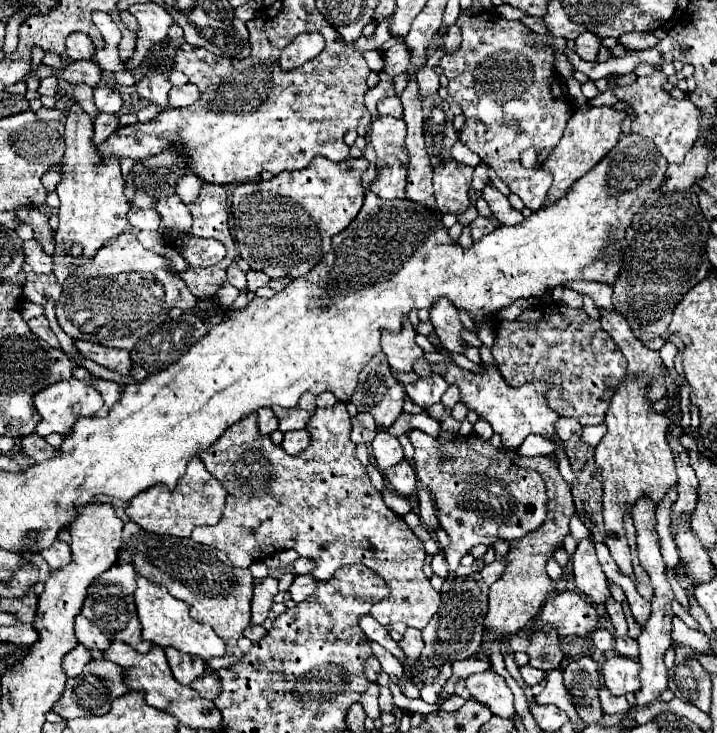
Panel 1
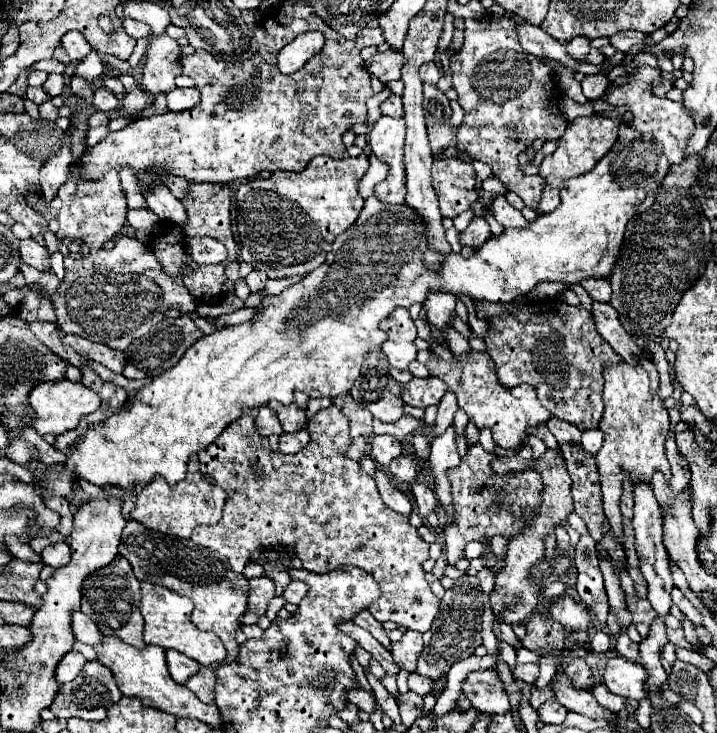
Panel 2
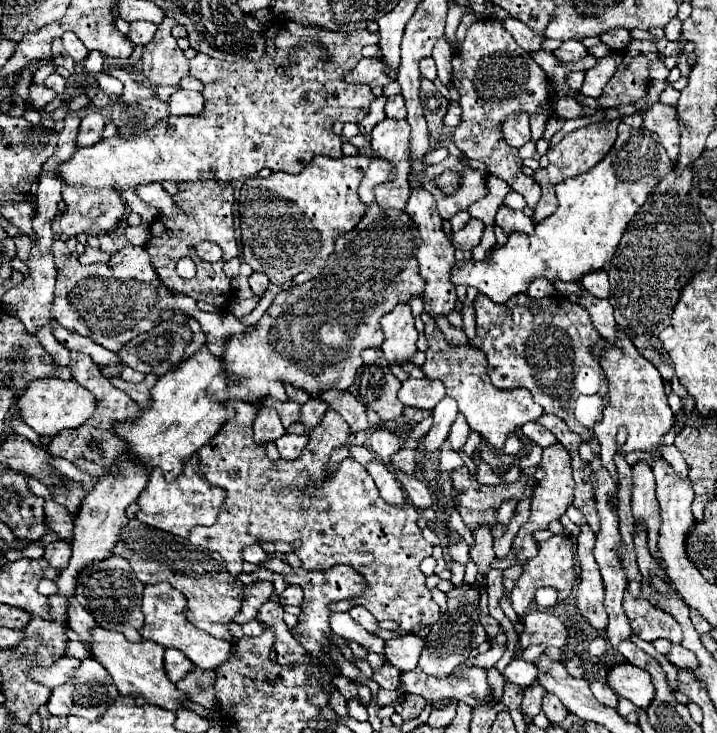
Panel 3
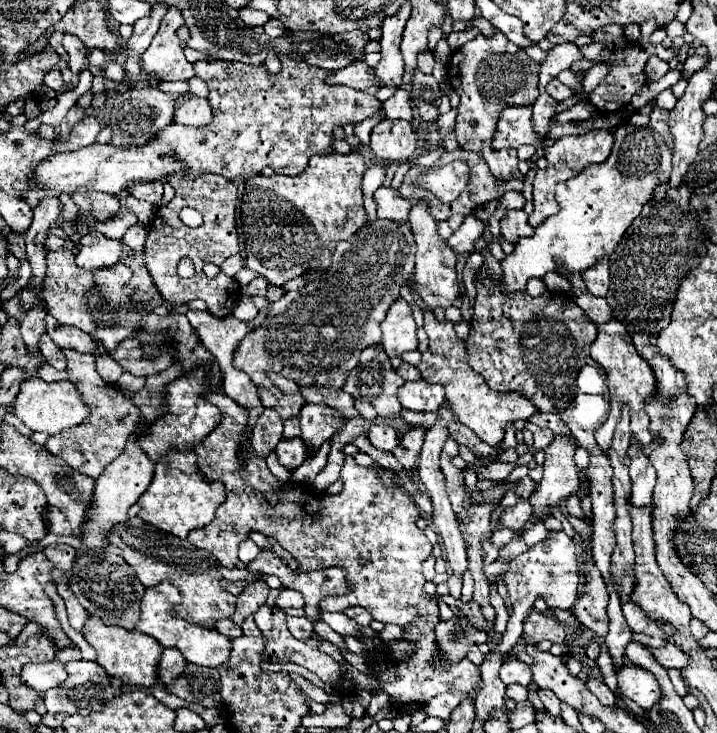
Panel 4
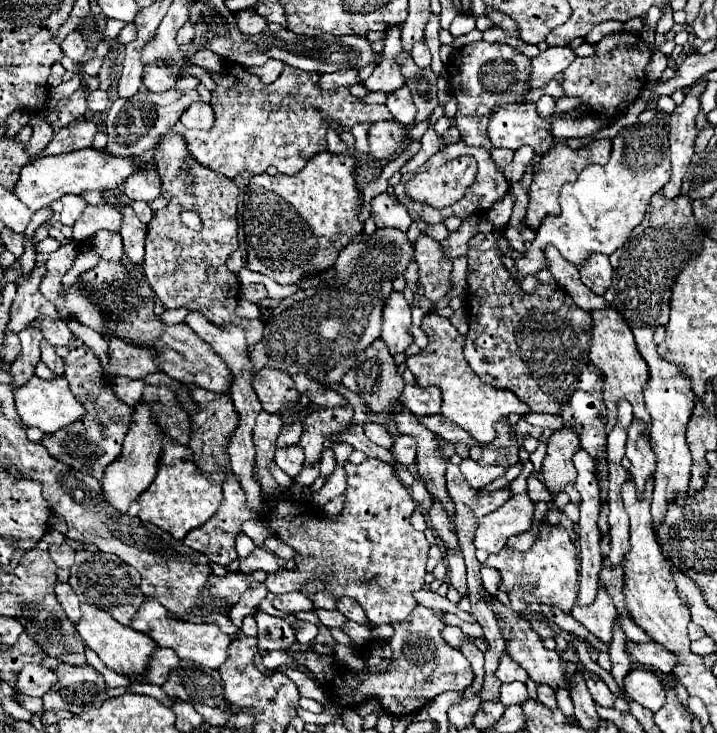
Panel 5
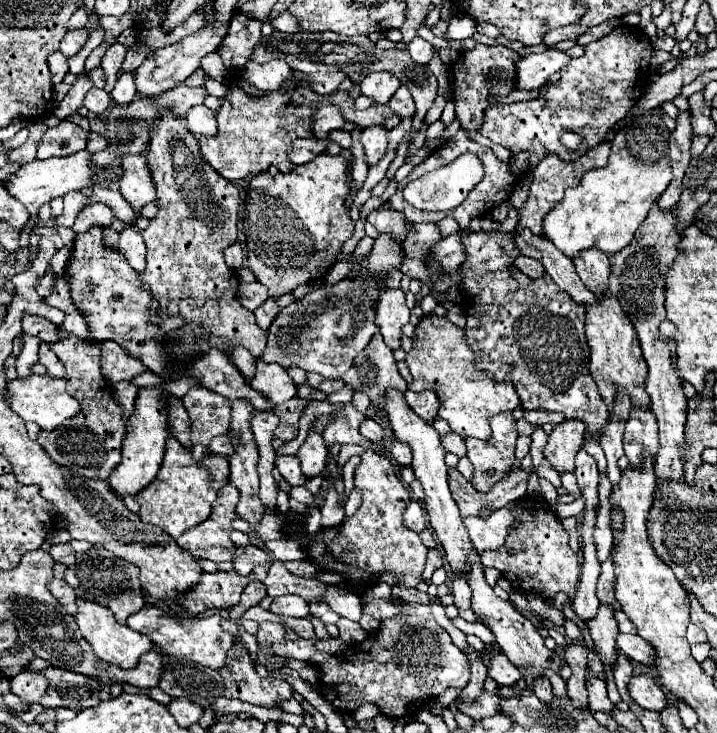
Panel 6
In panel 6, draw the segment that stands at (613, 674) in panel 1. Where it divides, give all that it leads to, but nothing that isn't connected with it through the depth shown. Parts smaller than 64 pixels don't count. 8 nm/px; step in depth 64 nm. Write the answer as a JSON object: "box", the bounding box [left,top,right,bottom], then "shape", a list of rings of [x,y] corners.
{"box":[628,674,668,712],"shape":[[[638,674],[638,676],[634,676],[634,678],[630,680],[630,684],[628,684],[628,692],[630,692],[632,700],[634,700],[638,706],[646,708],[646,710],[656,710],[656,712],[660,712],[660,710],[666,708],[666,704],[668,704],[664,690],[662,690],[660,684],[658,684],[654,678],[650,678],[648,674]]]}

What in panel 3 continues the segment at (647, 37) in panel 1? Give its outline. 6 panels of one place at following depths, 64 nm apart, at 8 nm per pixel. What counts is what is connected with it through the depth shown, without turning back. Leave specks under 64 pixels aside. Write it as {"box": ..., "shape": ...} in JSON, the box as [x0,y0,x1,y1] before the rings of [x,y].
{"box":[600,28,632,50],"shape":[[[616,28],[616,30],[600,36],[600,40],[602,40],[604,44],[608,44],[612,50],[624,50],[624,48],[630,44],[632,36],[630,36],[630,30],[620,30],[620,28]]]}

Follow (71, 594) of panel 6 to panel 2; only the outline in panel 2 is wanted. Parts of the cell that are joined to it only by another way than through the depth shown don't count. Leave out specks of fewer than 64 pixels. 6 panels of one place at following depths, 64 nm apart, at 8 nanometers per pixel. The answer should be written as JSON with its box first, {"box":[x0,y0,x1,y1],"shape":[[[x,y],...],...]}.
{"box":[72,612,102,646],"shape":[[[74,612],[72,614],[72,630],[74,630],[74,636],[76,640],[88,644],[88,646],[100,646],[102,644],[102,632],[98,630],[98,626],[88,618],[84,616],[84,612]]]}

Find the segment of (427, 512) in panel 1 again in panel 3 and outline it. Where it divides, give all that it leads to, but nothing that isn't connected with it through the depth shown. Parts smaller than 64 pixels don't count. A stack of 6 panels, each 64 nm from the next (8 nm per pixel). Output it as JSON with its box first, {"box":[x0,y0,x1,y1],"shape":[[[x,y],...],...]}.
{"box":[398,476,434,510],"shape":[[[398,476],[402,488],[406,490],[410,502],[418,508],[418,510],[426,510],[434,504],[432,500],[432,490],[430,486],[424,482],[424,480],[418,480],[418,478],[412,478],[412,476]]]}

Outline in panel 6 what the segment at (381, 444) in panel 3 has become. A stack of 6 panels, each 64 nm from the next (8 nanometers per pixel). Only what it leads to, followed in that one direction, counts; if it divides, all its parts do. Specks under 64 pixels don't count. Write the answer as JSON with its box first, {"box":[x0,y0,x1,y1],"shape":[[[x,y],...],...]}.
{"box":[362,418,384,442],"shape":[[[366,418],[362,422],[362,436],[368,438],[370,442],[384,442],[384,430],[380,424],[376,424],[372,418]]]}

